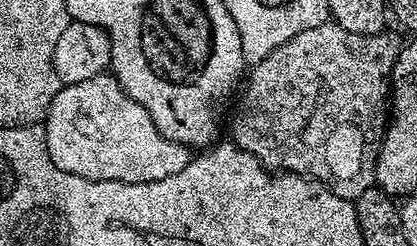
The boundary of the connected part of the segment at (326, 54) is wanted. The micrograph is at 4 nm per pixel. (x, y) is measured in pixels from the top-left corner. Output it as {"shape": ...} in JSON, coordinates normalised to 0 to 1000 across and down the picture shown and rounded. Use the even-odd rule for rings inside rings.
{"shape":[[[784,85],[765,114],[736,114],[707,146],[698,146],[698,163],[688,163],[688,179],[652,203],[631,244],[604,256],[600,285],[607,289],[600,301],[595,289],[592,313],[585,321],[588,370],[580,374],[578,402],[568,415],[568,467],[559,480],[556,589],[590,610],[597,626],[609,626],[638,679],[681,683],[686,695],[710,699],[753,740],[770,744],[772,756],[782,756],[799,789],[811,789],[818,805],[854,809],[866,780],[859,768],[859,748],[851,748],[851,610],[856,610],[856,585],[866,585],[861,553],[871,537],[871,431],[916,431],[928,407],[928,386],[938,366],[942,264],[957,199],[957,171],[923,134],[854,138],[851,130],[832,130],[832,114],[806,102],[796,85]],[[741,431],[784,431],[784,447],[746,447]]]}

